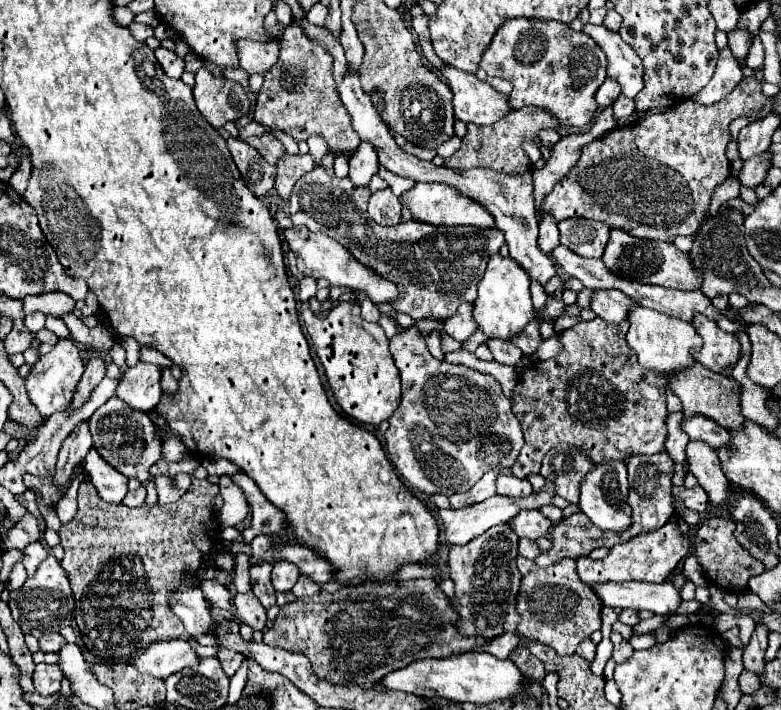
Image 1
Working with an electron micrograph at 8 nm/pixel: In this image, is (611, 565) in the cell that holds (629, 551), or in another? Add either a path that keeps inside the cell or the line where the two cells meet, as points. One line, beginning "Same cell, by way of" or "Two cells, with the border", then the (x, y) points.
Same cell, by way of (616, 552)

